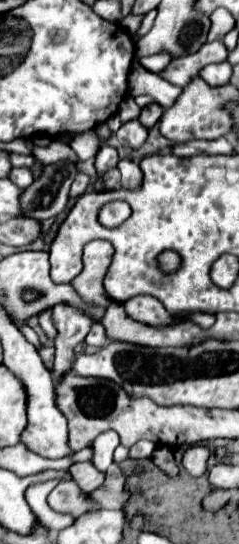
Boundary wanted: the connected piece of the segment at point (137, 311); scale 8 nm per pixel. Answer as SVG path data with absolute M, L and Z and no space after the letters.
M149 295L131 297L129 301L123 303L123 307L129 313L129 317L141 319L143 323L149 323L149 325L163 325L163 323L179 323L181 321L181 317L173 319L173 315L169 315L161 307L161 301L155 297L149 297Z

